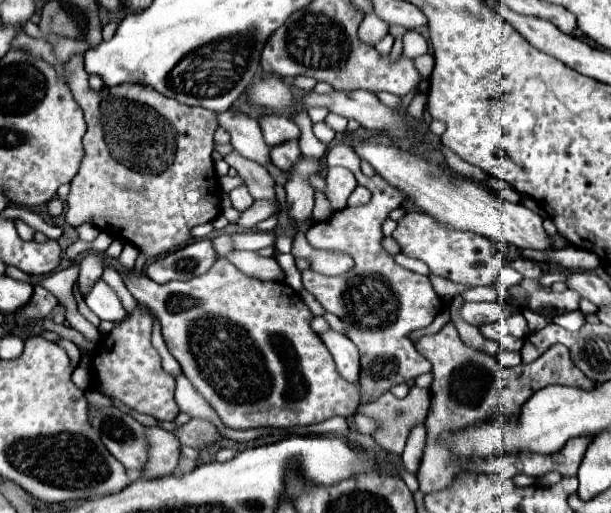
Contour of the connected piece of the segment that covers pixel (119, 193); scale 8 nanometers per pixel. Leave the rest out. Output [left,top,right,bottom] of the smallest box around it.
[67,55,223,259]

